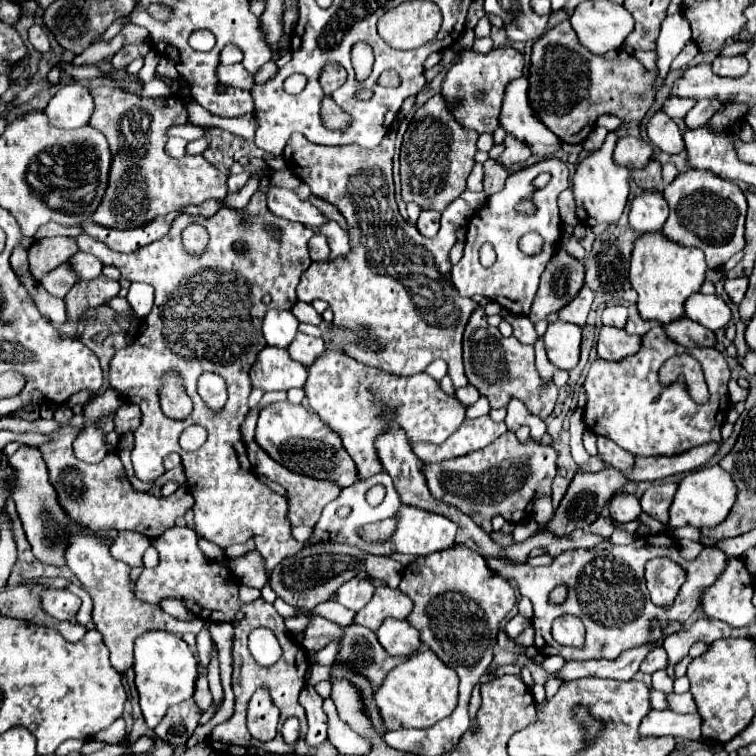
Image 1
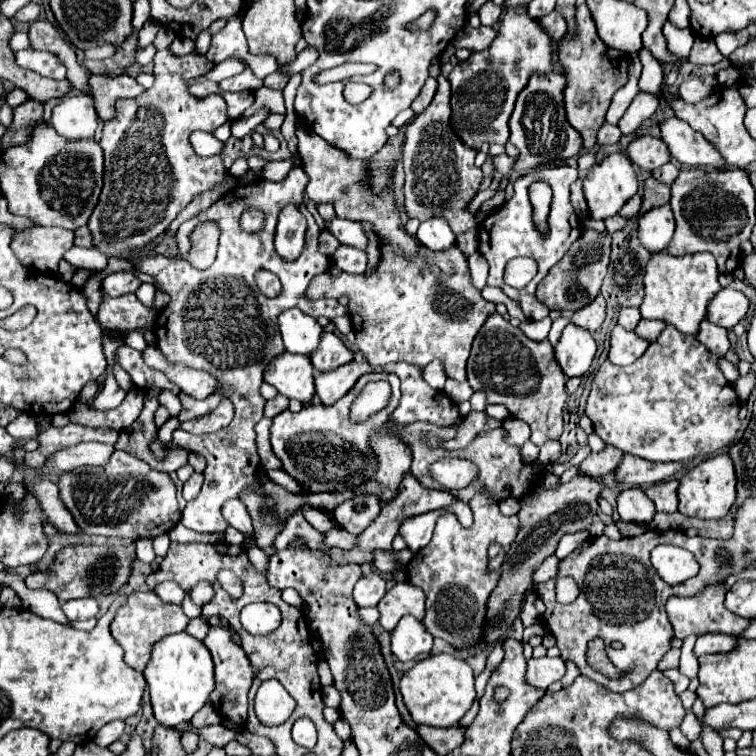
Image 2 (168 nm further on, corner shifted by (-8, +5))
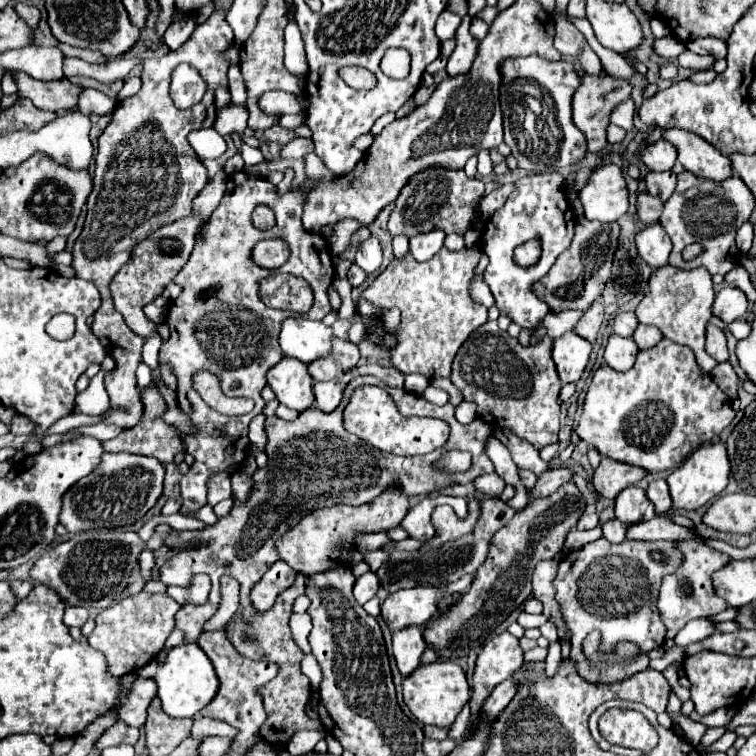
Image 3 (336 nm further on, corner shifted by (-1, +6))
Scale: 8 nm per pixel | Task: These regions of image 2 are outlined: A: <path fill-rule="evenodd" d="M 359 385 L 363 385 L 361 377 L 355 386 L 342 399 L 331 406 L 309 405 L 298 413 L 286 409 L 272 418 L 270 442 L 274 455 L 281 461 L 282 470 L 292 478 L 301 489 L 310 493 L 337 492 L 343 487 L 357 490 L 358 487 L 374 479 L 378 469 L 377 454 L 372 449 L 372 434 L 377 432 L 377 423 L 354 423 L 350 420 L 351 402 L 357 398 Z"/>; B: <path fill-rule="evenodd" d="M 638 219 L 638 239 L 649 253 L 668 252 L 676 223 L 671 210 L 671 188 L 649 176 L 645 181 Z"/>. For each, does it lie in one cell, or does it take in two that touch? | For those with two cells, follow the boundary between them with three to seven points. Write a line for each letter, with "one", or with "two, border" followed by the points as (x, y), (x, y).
A: one
B: two, border (669, 204), (666, 203), (653, 207), (639, 215)

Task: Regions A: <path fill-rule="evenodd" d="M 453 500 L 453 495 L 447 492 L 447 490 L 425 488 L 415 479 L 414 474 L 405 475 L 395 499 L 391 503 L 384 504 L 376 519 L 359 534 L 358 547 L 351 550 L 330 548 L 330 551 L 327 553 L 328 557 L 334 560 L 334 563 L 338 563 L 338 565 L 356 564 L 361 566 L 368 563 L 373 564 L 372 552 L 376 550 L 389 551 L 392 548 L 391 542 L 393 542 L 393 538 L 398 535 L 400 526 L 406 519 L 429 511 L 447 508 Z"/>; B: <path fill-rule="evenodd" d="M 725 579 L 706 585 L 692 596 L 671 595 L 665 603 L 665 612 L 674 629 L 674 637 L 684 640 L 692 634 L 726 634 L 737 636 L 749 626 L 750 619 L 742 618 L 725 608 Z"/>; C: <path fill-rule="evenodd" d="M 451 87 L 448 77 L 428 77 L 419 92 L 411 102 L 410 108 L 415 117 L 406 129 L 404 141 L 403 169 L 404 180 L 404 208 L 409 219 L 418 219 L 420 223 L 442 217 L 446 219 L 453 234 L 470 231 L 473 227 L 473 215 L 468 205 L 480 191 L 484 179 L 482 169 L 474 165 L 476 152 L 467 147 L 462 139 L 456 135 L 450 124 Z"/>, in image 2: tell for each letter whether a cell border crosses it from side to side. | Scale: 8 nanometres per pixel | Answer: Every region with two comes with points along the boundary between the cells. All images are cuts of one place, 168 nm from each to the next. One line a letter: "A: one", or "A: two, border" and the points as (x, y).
A: one
B: one
C: two, border (436, 78), (437, 86), (430, 103), (416, 116)

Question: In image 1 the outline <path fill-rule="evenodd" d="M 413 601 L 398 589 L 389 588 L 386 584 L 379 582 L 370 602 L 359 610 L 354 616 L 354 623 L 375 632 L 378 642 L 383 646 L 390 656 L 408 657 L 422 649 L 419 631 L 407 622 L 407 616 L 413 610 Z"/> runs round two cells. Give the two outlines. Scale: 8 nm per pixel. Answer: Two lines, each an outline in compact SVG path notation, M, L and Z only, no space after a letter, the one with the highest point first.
M379 582L370 602L355 614L354 623L375 632L381 627L383 620L389 617L407 619L413 607L413 601L406 594Z
M389 617L383 620L375 634L378 642L390 656L406 658L423 647L419 631L411 626L407 619L397 620Z

